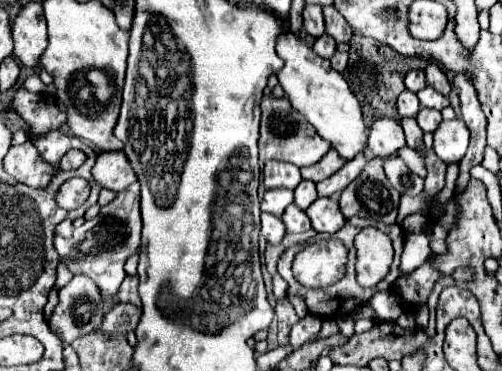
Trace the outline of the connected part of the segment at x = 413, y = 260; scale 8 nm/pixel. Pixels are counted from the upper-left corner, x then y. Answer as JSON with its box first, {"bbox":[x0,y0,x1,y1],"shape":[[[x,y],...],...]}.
{"bbox":[400,233,432,275],"shape":[[[408,233],[404,241],[400,273],[410,275],[414,269],[424,265],[430,255],[432,255],[432,249],[430,249],[428,237],[424,233]]]}

